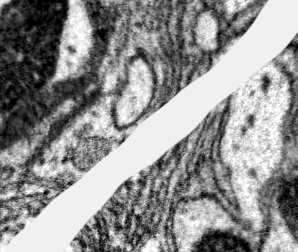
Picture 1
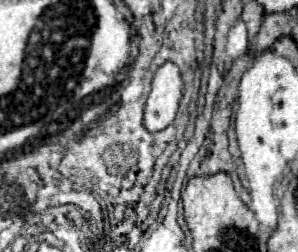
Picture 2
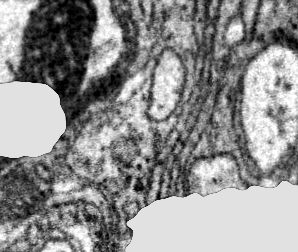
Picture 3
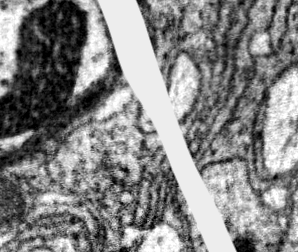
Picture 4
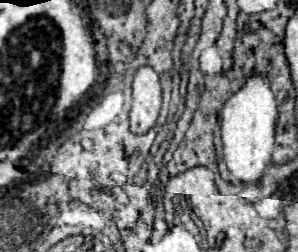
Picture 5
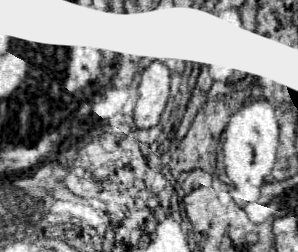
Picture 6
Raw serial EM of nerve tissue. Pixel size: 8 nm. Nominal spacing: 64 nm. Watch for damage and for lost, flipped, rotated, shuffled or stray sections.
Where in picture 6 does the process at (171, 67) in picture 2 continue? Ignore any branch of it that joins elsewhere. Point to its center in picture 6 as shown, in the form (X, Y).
(155, 92)

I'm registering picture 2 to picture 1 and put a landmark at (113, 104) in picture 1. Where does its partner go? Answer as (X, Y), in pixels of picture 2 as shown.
(135, 109)

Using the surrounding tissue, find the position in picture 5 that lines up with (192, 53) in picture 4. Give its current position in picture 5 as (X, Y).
(149, 68)

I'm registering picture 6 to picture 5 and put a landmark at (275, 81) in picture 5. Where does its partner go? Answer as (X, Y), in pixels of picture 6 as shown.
(280, 91)

